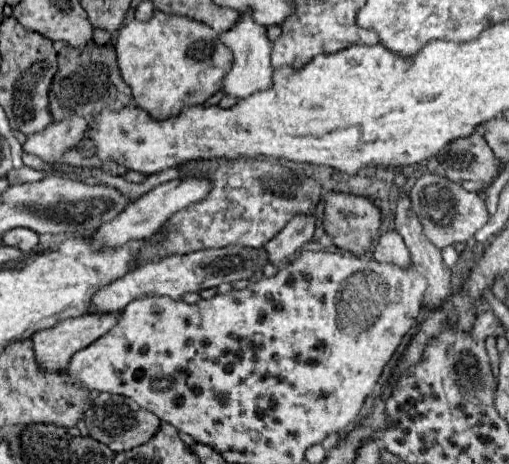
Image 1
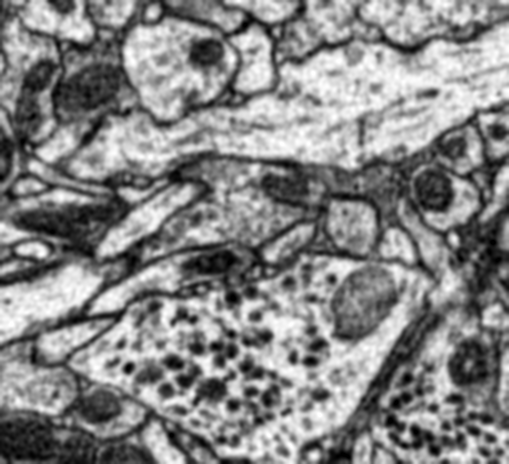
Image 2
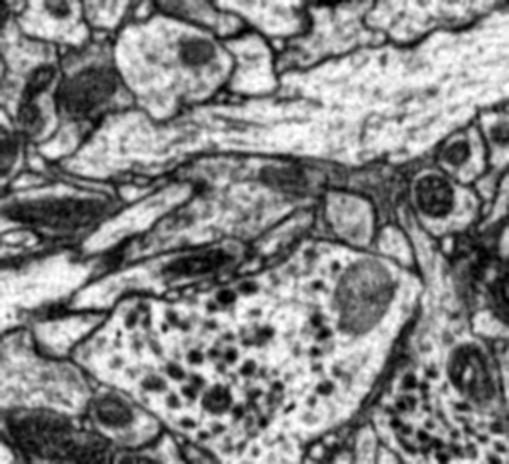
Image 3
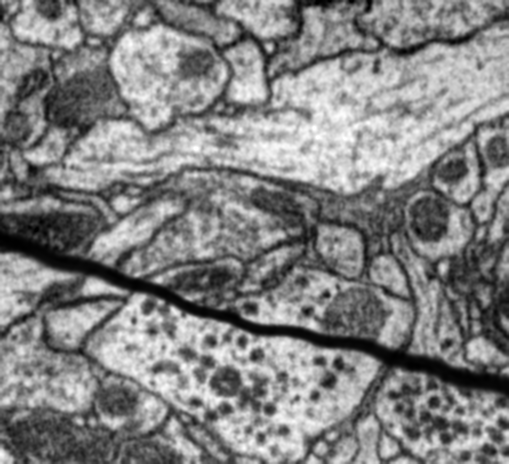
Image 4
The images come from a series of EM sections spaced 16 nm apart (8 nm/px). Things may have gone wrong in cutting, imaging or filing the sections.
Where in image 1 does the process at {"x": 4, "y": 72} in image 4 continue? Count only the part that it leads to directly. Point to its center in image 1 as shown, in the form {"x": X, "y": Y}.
{"x": 28, "y": 60}

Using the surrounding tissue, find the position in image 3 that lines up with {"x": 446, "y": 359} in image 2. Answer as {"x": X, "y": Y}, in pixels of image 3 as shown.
{"x": 445, "y": 365}

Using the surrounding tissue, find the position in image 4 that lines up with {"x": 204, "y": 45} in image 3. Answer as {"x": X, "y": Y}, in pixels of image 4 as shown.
{"x": 203, "y": 55}

